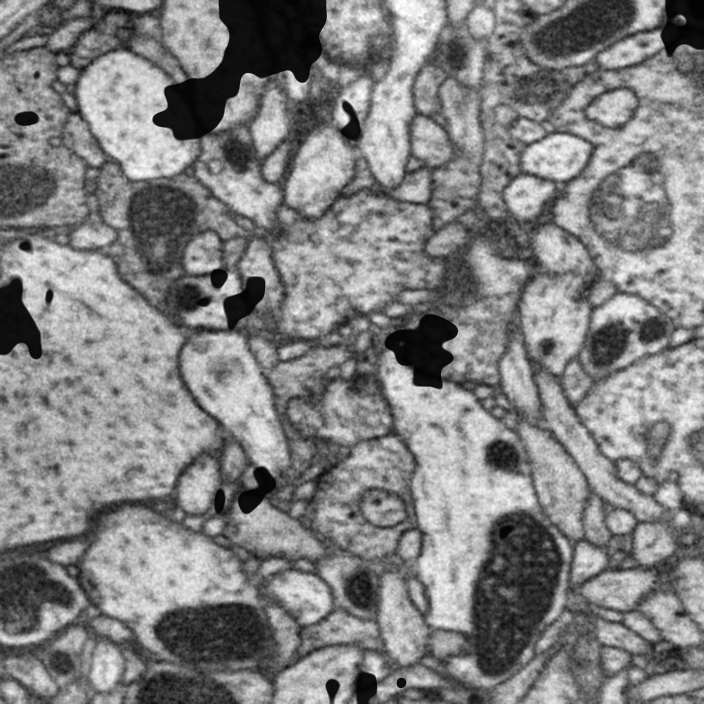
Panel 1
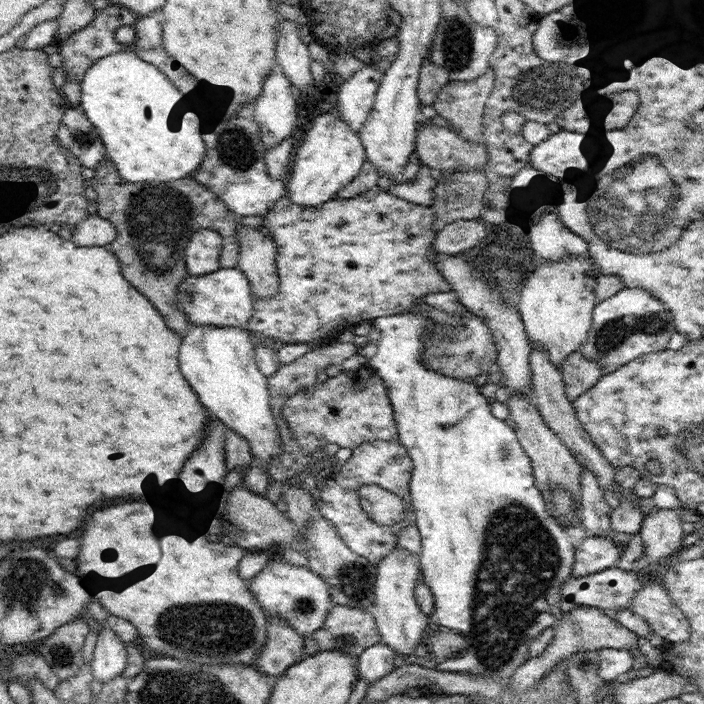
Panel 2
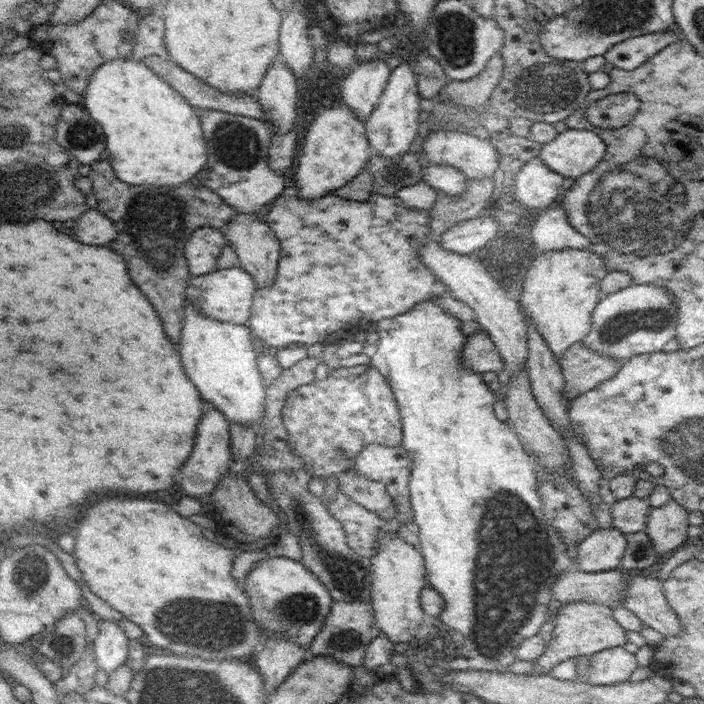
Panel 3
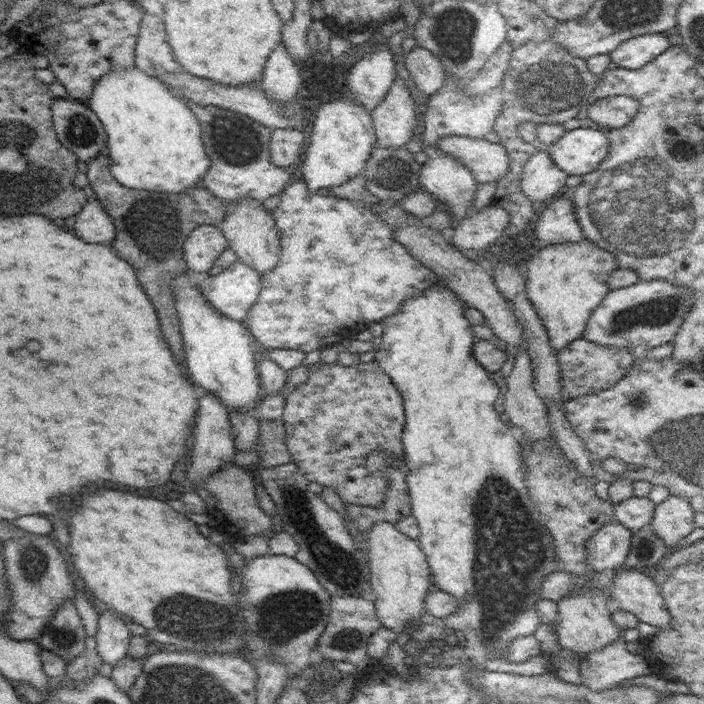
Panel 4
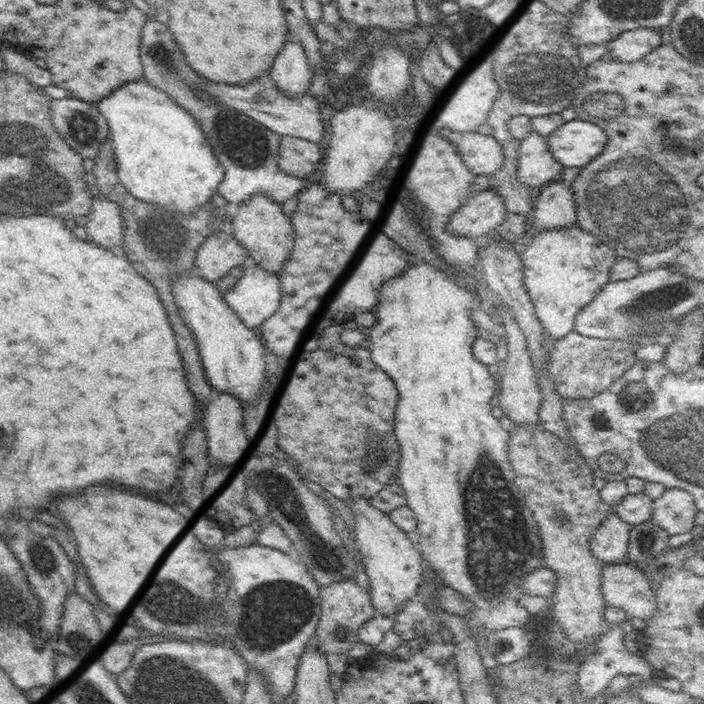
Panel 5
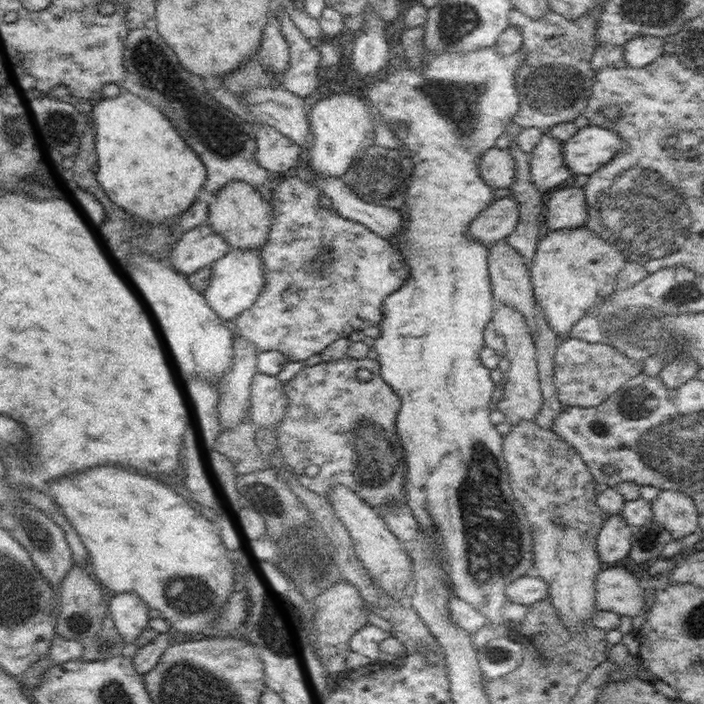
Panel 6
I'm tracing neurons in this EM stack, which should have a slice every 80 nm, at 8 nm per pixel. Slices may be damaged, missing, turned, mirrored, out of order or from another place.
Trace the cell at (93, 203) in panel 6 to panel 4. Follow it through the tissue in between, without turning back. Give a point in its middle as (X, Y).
(92, 224)

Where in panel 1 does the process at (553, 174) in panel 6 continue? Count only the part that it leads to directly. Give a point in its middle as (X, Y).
(527, 196)

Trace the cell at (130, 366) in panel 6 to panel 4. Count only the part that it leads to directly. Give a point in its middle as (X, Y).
(46, 345)

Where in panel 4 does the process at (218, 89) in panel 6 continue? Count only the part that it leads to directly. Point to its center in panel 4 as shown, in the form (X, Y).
(250, 100)

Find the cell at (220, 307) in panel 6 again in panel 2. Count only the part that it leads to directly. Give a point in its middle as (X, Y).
(223, 298)

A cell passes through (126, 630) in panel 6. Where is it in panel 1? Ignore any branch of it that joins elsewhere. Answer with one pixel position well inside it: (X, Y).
(107, 668)

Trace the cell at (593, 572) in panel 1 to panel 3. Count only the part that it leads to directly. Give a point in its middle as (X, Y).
(603, 550)

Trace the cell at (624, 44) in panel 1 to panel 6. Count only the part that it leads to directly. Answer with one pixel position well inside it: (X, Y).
(641, 52)

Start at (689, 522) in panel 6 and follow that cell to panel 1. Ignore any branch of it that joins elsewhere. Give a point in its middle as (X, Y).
(652, 543)

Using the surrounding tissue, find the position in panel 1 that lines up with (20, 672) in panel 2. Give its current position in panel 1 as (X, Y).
(20, 672)

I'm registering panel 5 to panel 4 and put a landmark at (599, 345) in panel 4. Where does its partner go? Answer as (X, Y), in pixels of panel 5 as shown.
(593, 341)

